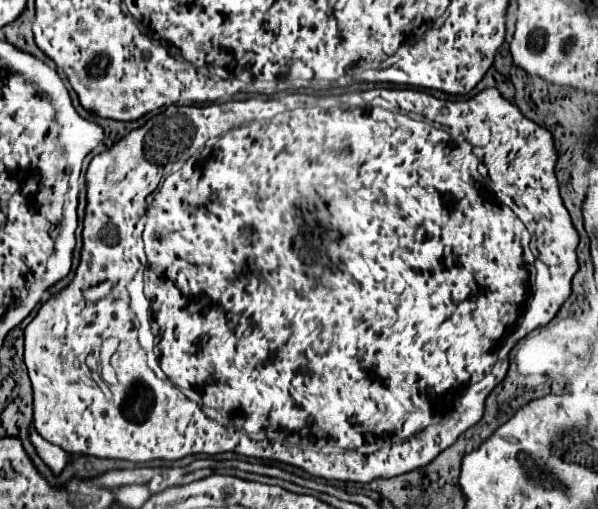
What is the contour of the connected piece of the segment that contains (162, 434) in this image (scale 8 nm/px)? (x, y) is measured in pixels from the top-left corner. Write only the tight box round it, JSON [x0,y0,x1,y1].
[23,88,579,484]

